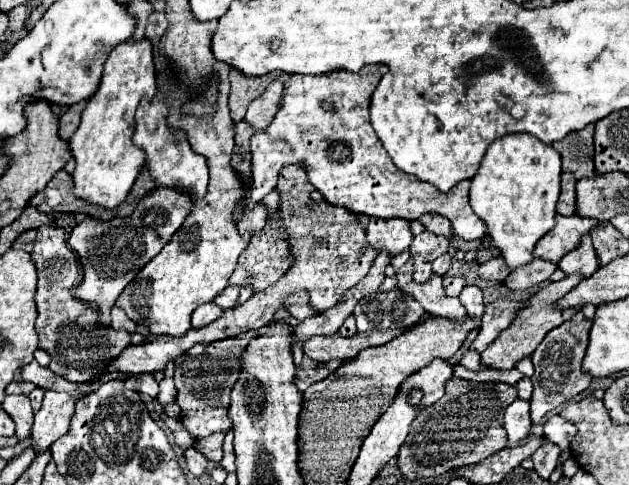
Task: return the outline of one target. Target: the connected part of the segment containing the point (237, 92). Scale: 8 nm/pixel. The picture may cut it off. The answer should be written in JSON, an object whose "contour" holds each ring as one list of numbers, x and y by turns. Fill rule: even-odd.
{"contour":[[230,71,230,115,234,123,240,123,244,119,246,107,250,101,260,97,266,87,278,79,282,73,268,73,264,77,244,77,240,71]]}

